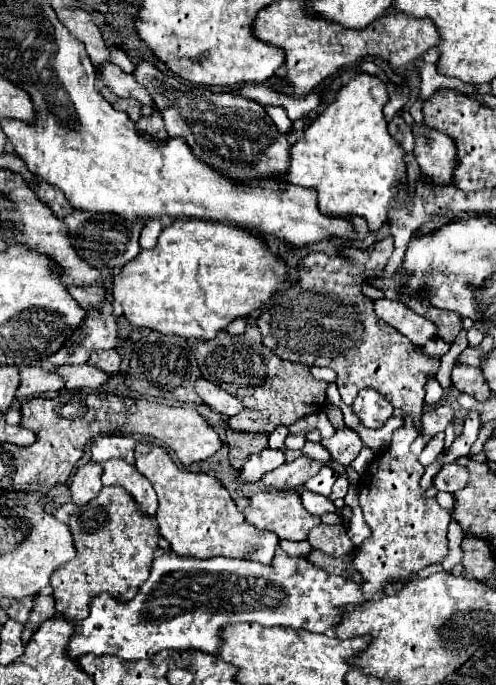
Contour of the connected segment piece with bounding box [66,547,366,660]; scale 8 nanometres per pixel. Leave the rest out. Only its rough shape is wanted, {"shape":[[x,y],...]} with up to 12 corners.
{"shape":[[280,547],[272,564],[154,558],[98,594],[66,656],[216,654],[224,624],[326,632],[366,602]]}

